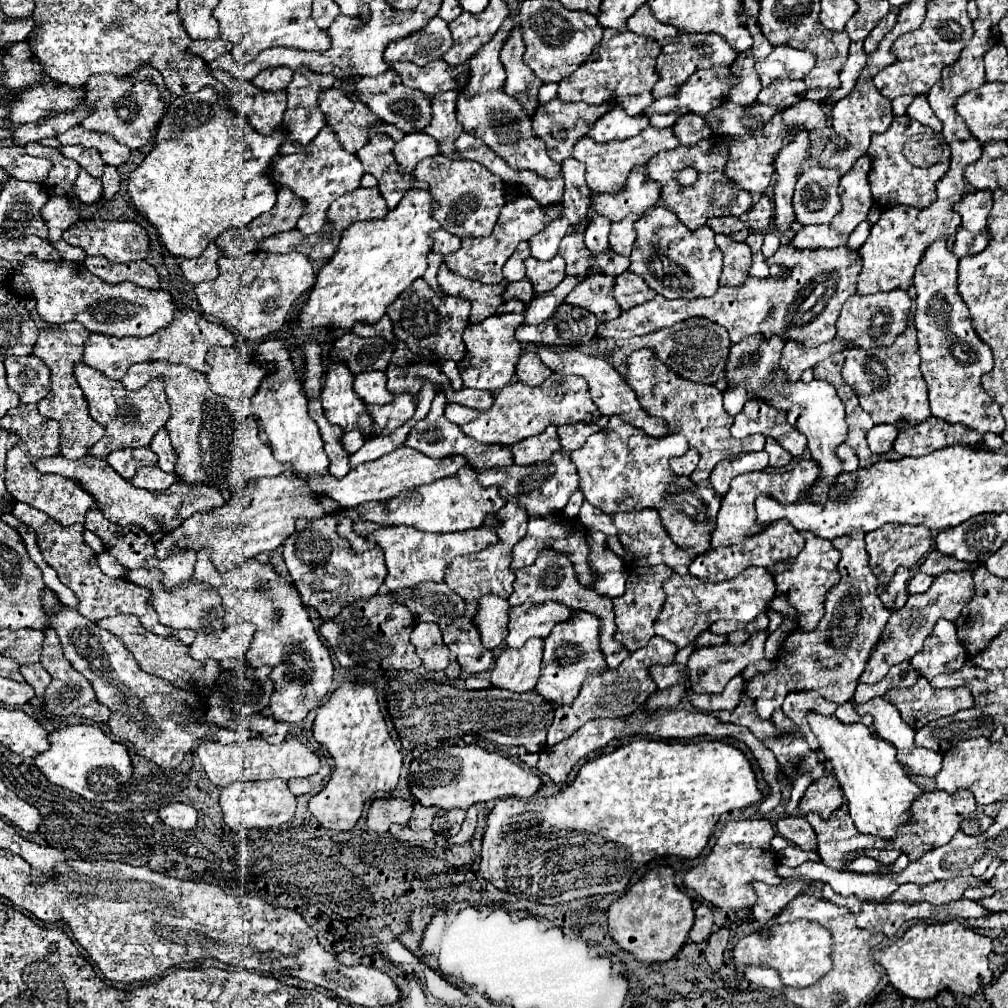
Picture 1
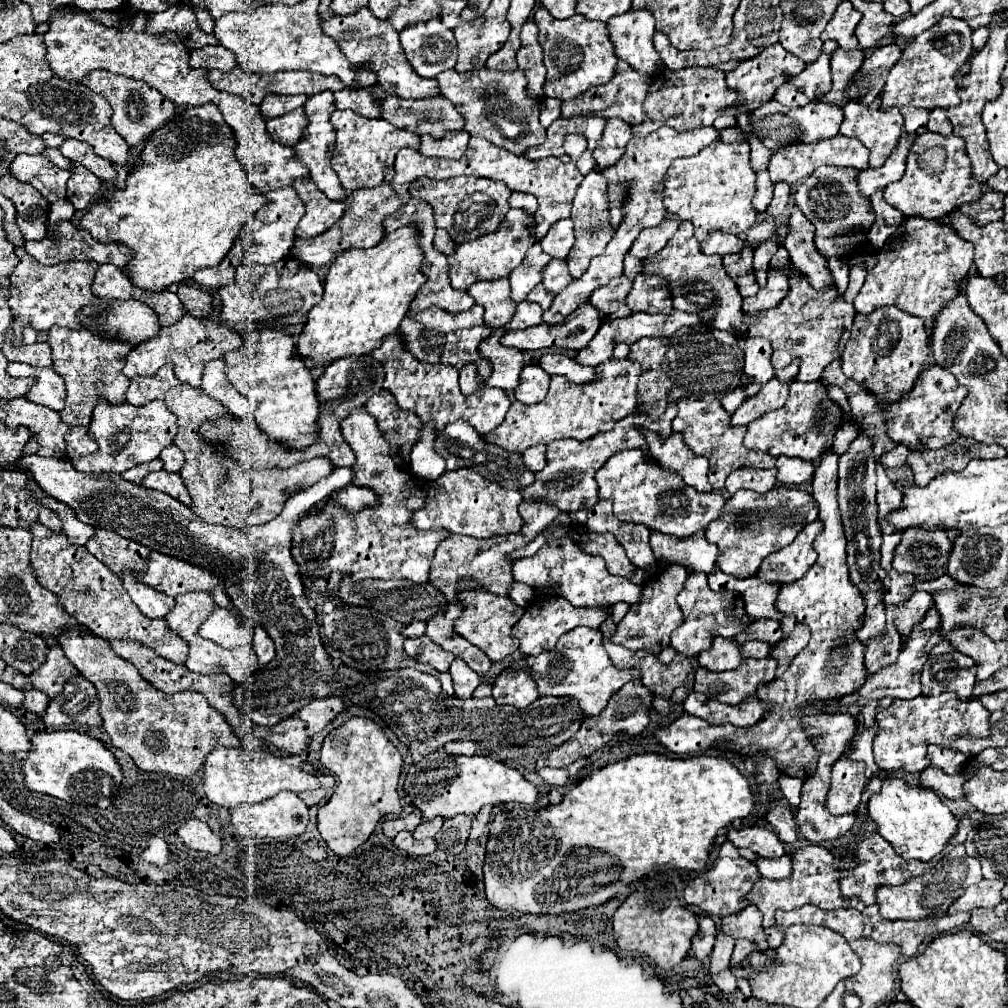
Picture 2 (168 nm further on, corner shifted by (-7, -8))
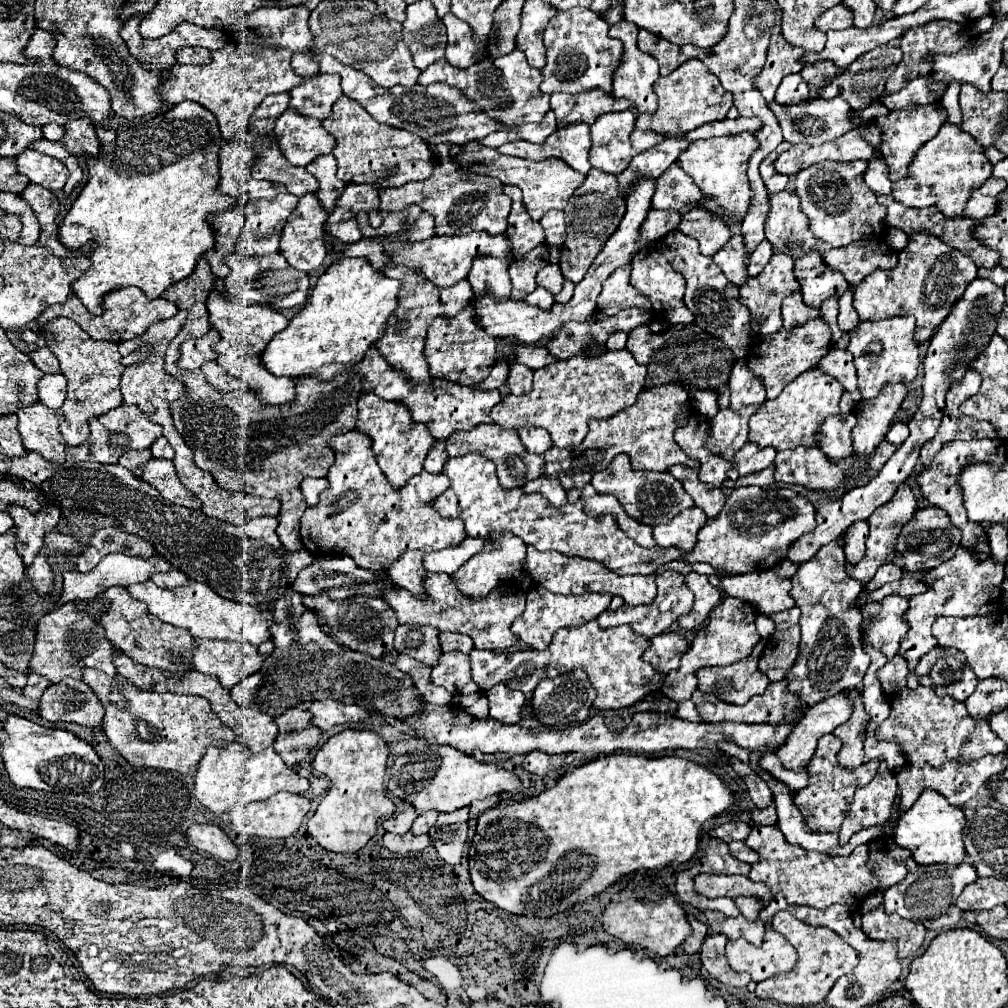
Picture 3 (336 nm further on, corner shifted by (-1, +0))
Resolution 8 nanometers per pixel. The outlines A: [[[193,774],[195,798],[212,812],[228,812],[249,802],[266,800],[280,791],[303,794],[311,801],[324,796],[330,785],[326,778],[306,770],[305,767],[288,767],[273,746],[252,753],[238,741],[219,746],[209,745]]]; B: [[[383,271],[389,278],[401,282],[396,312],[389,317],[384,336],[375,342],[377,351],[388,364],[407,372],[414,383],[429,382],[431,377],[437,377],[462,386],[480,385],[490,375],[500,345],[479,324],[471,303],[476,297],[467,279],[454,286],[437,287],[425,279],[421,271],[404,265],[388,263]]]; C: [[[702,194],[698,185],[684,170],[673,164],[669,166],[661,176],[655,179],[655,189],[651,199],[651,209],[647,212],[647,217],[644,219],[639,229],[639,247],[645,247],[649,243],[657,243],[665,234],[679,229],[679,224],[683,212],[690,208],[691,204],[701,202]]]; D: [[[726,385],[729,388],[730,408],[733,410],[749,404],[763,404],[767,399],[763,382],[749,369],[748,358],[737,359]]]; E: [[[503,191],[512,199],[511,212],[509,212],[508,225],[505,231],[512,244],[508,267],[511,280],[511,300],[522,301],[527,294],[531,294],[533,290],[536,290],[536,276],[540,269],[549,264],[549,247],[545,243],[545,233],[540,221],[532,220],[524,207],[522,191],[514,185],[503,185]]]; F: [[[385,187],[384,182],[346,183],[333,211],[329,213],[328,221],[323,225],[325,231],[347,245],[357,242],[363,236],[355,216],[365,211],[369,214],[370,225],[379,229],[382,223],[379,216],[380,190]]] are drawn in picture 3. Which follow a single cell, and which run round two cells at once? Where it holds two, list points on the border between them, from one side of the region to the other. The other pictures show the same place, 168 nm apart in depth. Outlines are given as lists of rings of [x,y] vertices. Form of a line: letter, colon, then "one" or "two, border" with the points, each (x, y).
A: two, border (297, 768), (296, 771), (308, 780), (308, 788), (302, 793)
B: two, border (470, 303), (451, 317), (437, 316), (427, 326), (423, 356), (430, 377)
C: two, border (651, 209), (680, 210), (682, 212)
D: one
E: two, border (544, 243), (538, 243), (521, 258), (510, 259)
F: two, border (354, 217), (352, 216), (344, 221), (330, 224), (324, 228)

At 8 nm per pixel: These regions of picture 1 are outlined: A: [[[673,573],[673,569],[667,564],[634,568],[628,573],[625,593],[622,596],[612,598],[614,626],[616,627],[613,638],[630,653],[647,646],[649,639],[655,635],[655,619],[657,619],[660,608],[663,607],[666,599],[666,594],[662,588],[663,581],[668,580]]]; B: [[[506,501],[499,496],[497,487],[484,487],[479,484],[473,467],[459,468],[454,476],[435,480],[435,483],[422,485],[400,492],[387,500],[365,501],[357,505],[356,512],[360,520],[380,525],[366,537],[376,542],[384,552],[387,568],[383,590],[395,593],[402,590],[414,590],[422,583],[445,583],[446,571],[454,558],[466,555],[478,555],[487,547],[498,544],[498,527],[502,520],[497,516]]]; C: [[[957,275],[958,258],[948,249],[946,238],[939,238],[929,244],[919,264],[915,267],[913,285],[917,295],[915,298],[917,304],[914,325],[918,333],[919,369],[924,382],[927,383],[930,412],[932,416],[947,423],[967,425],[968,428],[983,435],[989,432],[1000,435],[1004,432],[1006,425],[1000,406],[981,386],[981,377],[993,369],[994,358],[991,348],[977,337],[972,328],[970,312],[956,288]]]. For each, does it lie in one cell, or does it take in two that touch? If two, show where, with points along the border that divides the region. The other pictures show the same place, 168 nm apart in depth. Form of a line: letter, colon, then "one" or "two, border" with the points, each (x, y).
A: one
B: two, border (495, 513), (490, 513), (477, 527), (449, 532), (422, 531), (404, 524), (380, 527)
C: one

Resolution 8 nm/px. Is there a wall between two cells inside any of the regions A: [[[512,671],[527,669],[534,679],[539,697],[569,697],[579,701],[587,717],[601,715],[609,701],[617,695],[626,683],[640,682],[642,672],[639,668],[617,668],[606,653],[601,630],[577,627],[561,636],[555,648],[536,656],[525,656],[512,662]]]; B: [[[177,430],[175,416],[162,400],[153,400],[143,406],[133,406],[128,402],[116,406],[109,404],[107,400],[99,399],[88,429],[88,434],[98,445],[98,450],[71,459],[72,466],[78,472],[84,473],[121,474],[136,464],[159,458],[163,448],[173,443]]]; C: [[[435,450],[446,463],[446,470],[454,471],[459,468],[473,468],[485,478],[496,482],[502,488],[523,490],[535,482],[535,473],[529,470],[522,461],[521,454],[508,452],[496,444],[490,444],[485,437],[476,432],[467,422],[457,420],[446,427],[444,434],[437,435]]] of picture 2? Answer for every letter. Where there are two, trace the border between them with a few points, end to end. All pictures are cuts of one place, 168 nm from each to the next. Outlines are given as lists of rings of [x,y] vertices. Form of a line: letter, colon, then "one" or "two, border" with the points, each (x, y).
A: one
B: one
C: one

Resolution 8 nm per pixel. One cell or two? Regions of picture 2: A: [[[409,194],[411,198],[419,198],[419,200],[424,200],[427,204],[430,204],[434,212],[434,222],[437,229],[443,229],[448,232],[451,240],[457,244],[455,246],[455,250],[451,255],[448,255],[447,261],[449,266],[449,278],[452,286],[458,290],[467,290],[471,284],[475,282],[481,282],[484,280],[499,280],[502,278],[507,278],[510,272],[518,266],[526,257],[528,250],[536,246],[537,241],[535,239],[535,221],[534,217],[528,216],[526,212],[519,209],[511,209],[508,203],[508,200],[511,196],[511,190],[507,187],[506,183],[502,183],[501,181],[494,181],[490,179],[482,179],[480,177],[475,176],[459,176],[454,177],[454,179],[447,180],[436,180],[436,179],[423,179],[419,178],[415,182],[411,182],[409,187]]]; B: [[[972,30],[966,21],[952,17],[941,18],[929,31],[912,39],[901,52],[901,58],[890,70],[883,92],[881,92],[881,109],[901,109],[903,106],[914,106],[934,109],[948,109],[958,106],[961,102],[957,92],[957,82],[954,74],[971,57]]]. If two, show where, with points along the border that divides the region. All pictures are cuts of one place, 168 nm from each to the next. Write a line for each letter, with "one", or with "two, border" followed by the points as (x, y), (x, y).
A: two, border (511, 209), (501, 219), (495, 231), (457, 244)
B: one

